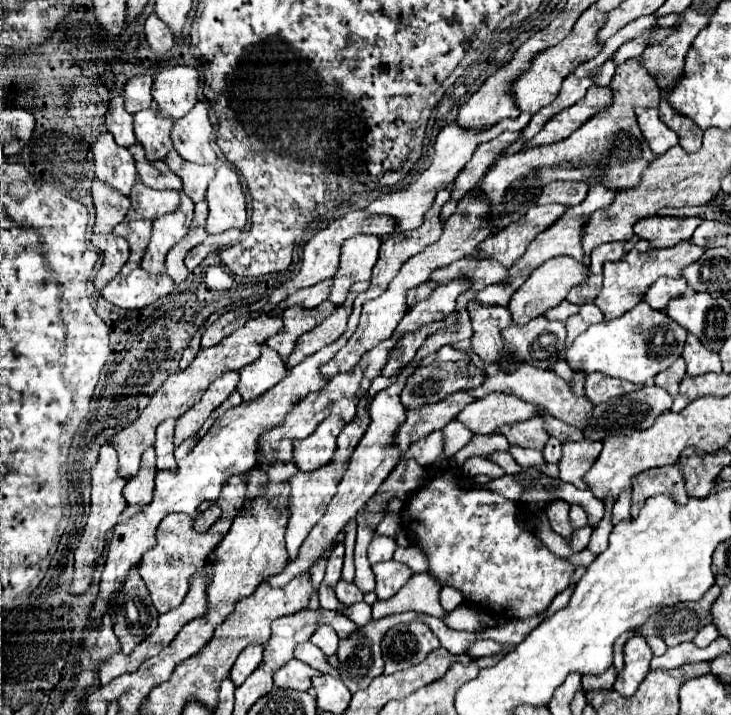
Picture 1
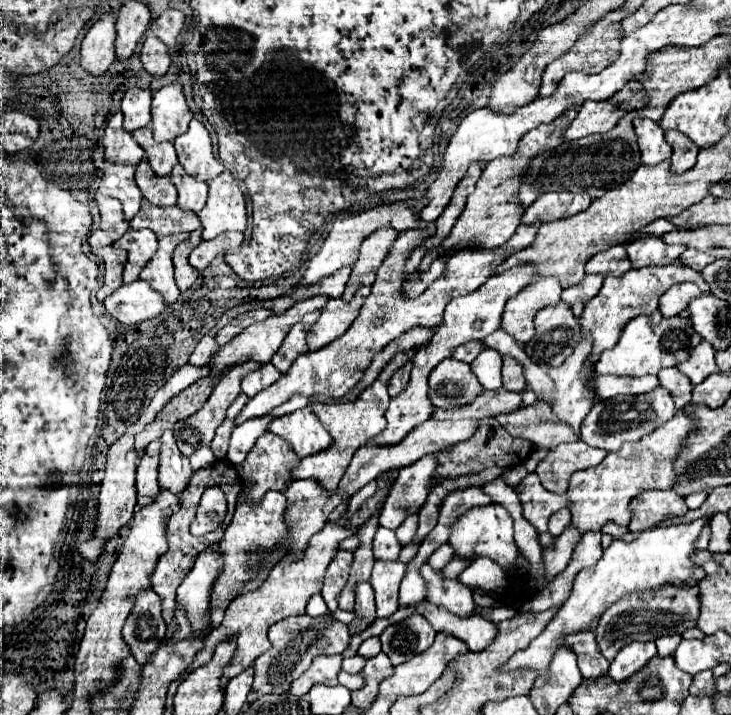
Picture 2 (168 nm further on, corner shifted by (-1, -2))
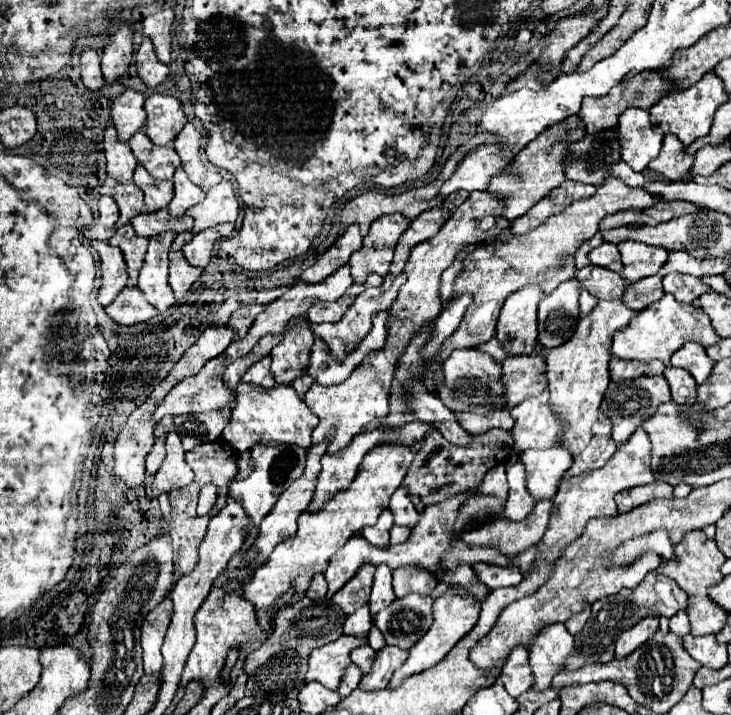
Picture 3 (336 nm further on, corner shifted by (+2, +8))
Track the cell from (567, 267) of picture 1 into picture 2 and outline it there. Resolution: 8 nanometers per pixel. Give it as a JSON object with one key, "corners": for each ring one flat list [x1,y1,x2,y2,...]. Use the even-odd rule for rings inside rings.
{"corners":[[539,277,507,301,501,327,515,337,517,343,527,343,535,335,533,317,547,305,561,303,561,283,553,277]]}

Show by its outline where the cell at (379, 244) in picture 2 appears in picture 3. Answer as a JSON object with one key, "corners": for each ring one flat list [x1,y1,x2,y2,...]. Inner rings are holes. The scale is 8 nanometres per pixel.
{"corners":[[400,213,384,215,372,223,368,235,364,237,362,247,354,251,350,257,352,277,356,283,364,283,366,277,372,273,386,277,394,255,394,247,400,235,408,229,408,225,410,219,402,217]]}

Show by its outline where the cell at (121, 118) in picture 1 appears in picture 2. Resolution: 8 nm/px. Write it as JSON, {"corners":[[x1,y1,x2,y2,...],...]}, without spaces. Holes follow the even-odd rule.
{"corners":[[121,111,115,113,107,123,103,147,105,147,105,159,113,163,137,165,145,157,145,151,141,151,141,147,135,143,131,133,123,129]]}

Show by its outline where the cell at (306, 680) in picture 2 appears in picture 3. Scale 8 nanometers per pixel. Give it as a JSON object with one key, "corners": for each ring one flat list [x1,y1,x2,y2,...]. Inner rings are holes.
{"corners":[[342,635,338,641,324,645,320,649,314,649,310,653,306,681,318,681,328,689,338,691,344,669,350,665,350,653,356,647,366,645,366,643,368,643,366,637,358,639,358,637]]}

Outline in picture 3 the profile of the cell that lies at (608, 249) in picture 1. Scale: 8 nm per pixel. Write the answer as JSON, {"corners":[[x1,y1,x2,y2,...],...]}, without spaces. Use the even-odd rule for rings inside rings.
{"corners":[[602,243,600,247,592,249,590,251,590,261,592,261,592,265,606,267,606,269,617,273,620,273,623,269,618,247,612,245,612,243]]}

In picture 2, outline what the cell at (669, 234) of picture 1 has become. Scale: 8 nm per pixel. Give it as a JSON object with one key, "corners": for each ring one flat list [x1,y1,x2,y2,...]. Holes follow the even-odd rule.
{"corners":[[643,233,641,237,627,243,627,255,629,255,633,267,671,263,685,249,687,247,665,243,663,235,649,235,649,233]]}

